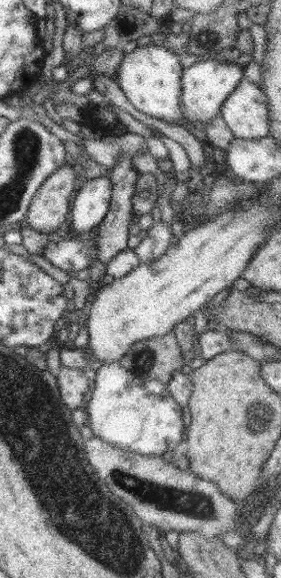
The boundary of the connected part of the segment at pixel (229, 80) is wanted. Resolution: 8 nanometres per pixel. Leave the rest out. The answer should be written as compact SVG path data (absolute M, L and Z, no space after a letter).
M219 56L201 62L189 61L186 63L181 78L183 114L196 127L213 120L220 114L223 102L235 91L235 88L245 79L244 70L237 63Z

